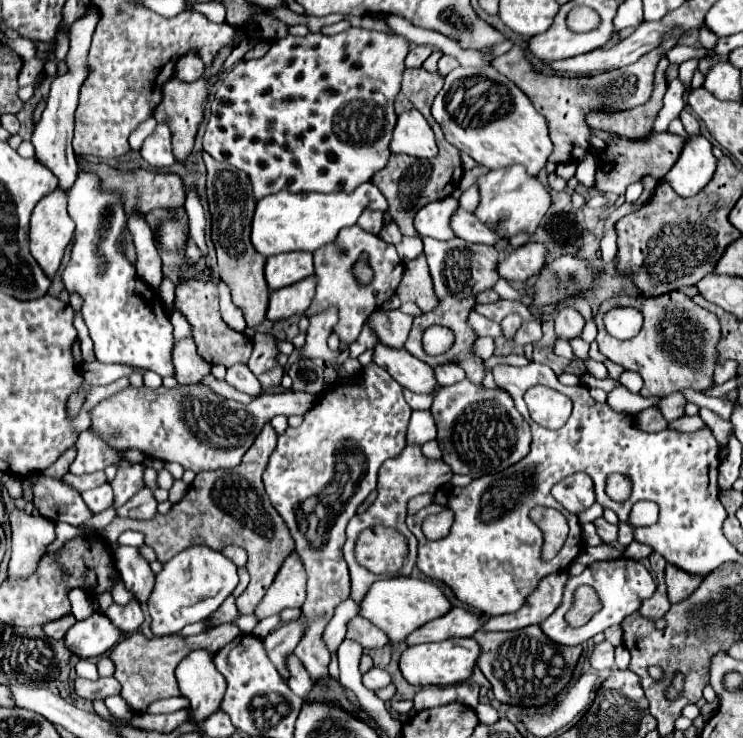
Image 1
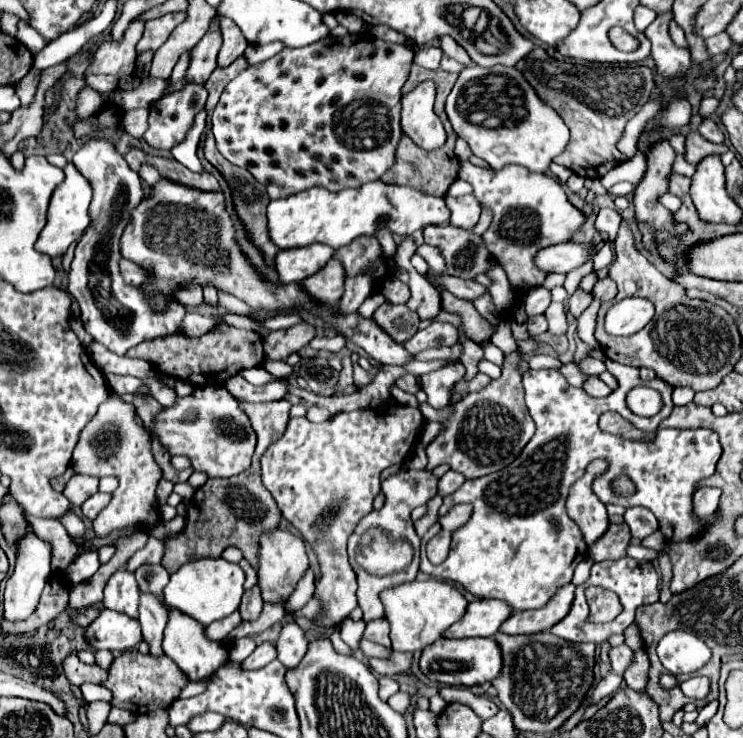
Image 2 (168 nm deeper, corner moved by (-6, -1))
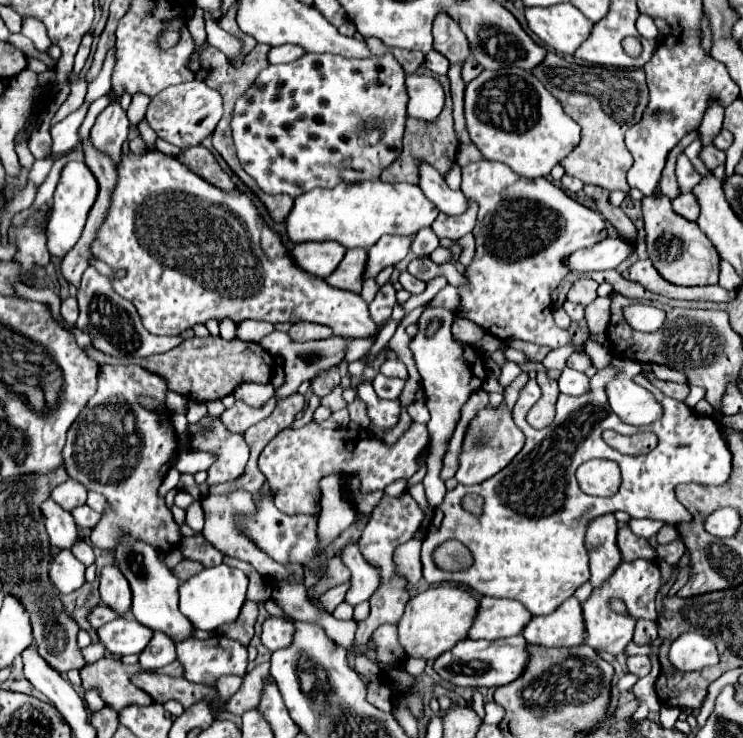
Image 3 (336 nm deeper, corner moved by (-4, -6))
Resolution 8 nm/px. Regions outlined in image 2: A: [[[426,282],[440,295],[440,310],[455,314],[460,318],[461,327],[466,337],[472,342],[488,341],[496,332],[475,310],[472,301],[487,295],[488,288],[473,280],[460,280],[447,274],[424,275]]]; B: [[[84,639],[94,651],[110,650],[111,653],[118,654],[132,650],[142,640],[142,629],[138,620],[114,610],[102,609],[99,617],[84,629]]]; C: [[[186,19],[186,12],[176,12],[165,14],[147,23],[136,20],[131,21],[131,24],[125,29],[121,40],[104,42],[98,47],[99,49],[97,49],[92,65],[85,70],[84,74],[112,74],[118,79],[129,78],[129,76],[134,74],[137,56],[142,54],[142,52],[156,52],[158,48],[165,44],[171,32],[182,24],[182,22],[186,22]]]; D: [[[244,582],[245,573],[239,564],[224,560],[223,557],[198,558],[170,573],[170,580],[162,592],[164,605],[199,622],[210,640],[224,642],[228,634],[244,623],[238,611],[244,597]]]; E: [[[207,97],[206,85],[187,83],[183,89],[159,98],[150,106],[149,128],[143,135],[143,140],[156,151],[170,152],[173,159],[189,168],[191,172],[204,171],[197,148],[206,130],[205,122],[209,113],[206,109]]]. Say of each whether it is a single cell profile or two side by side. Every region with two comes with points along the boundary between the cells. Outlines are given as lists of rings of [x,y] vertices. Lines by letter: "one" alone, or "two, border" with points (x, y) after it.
A: two, border (440, 275), (438, 282), (445, 289), (471, 302)
B: one
C: two, border (145, 23), (141, 37), (135, 45), (135, 53), (137, 55)
D: two, border (237, 611), (232, 611), (204, 627)
E: two, border (205, 107), (193, 118), (193, 122), (186, 131), (184, 138), (169, 151)

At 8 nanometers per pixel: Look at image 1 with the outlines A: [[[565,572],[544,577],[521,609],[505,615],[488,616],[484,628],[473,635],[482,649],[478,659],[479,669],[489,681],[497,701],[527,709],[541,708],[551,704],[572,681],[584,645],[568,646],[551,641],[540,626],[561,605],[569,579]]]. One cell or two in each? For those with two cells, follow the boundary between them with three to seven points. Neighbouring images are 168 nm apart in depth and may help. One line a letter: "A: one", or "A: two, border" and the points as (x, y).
A: two, border (539, 625), (531, 624), (523, 628), (505, 631), (492, 631), (483, 628)

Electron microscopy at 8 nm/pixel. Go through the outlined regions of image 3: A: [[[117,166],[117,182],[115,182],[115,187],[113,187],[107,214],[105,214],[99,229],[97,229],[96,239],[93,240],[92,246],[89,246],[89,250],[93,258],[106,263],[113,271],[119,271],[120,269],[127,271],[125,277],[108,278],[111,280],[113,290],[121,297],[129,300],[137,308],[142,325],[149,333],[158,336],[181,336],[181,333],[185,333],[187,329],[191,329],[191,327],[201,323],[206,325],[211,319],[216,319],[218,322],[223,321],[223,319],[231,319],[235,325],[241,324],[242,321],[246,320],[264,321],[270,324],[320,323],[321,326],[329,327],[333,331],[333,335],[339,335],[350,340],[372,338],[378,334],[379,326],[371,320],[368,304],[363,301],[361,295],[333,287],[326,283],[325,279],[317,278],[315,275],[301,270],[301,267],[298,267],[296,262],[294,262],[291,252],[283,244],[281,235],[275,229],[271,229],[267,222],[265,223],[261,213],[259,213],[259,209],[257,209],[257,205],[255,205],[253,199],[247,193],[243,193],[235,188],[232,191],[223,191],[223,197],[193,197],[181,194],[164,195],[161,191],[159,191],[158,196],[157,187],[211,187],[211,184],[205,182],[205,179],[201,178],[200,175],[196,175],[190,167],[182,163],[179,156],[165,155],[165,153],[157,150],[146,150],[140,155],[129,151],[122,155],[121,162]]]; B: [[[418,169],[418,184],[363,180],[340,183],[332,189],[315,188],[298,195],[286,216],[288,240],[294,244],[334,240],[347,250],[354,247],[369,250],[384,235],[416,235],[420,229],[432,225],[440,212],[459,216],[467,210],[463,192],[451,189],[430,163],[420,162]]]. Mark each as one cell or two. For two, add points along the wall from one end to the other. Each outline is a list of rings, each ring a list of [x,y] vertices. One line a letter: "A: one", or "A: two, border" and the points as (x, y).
A: one
B: two, border (418, 184), (422, 193), (439, 212)

